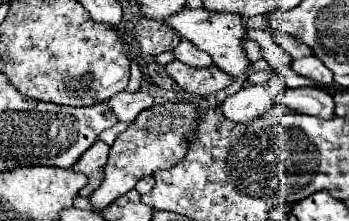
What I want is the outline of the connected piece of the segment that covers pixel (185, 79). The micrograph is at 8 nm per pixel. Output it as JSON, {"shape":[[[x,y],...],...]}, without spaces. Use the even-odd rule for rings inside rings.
{"shape":[[[172,61],[166,65],[166,73],[188,93],[194,95],[214,95],[220,89],[228,87],[234,79],[226,73],[222,73],[222,69],[206,67],[206,69],[194,69],[188,65],[182,65],[180,61]]]}

